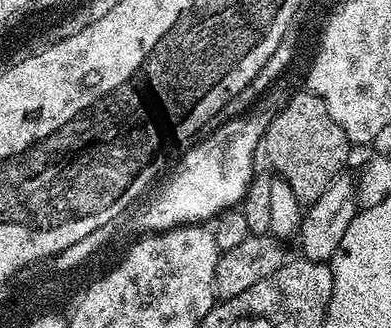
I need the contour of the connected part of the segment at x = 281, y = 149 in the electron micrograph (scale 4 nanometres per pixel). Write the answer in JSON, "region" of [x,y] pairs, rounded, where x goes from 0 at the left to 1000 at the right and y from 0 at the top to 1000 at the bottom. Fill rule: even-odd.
{"region":[[[772,280],[749,302],[742,296],[701,348],[678,396],[673,454],[693,488],[701,534],[734,549],[760,607],[788,622],[816,610],[862,534],[885,515],[898,436],[877,390],[847,366],[836,317],[816,293]]]}

